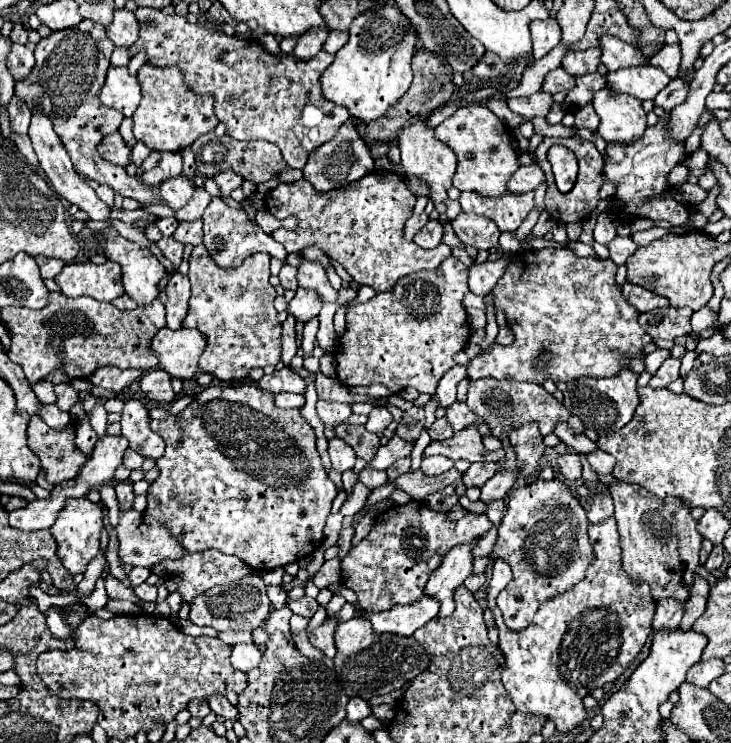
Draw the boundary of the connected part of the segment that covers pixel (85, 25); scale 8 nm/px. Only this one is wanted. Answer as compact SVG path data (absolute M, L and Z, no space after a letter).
M82 19L80 25L72 27L72 29L62 29L62 31L52 31L48 37L40 39L40 43L36 45L36 65L32 67L32 73L28 73L28 77L16 81L14 85L14 95L20 97L30 109L40 107L40 111L52 119L54 123L54 131L60 137L60 141L64 143L72 165L76 169L76 173L80 173L80 177L84 179L92 179L100 185L108 185L112 187L116 193L120 193L122 197L132 197L142 205L150 205L150 203L158 203L160 199L154 195L152 187L144 185L140 179L136 177L128 177L128 173L124 171L124 167L120 165L112 165L110 161L104 161L98 153L98 145L100 141L108 135L118 131L124 115L116 109L104 107L98 99L98 93L106 81L106 71L110 67L110 55L114 51L112 41L106 37L106 31L102 25L96 25L94 21Z

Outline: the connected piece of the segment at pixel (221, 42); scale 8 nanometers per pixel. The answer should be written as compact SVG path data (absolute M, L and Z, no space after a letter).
M136 9L134 11L140 23L140 43L128 47L130 57L144 51L148 55L148 63L154 67L172 67L176 65L184 73L184 81L190 91L196 95L214 95L214 113L218 121L226 125L226 133L234 139L256 141L264 139L280 147L286 163L292 169L304 169L312 151L330 141L340 125L348 121L348 111L340 105L330 103L320 89L320 75L334 61L334 55L320 51L310 61L300 61L294 55L270 55L266 53L256 39L240 39L228 37L224 33L204 29L186 21L180 15L164 15L156 9Z

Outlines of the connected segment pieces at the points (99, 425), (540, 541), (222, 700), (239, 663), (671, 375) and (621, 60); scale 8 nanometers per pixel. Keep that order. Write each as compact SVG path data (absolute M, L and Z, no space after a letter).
M98 405L98 407L94 407L94 413L88 417L90 425L92 425L92 429L96 431L98 437L106 435L106 415L108 413L104 411L104 405Z
M536 479L508 495L506 515L498 527L498 539L490 557L500 557L512 567L514 579L496 599L510 629L526 629L544 601L558 597L584 579L592 563L588 525L586 509L560 479Z
M212 695L212 697L208 697L208 703L216 715L220 715L228 721L238 721L238 709L224 695Z
M250 643L250 645L234 645L230 659L232 659L234 669L248 673L250 669L256 669L256 665L260 665L260 657L262 653L258 651L258 647Z
M670 357L662 363L662 367L656 371L656 375L652 375L650 379L650 387L652 389L666 389L674 379L678 379L678 369L680 369L680 361Z
M606 35L600 39L600 49L602 49L602 63L608 67L608 71L648 63L648 57L642 55L640 49L636 49L612 35Z

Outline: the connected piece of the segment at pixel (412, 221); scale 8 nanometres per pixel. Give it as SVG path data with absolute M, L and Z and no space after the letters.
M420 213L420 215L412 215L408 221L406 221L406 227L404 227L404 239L406 241L412 241L414 235L428 223L428 215L426 213Z

